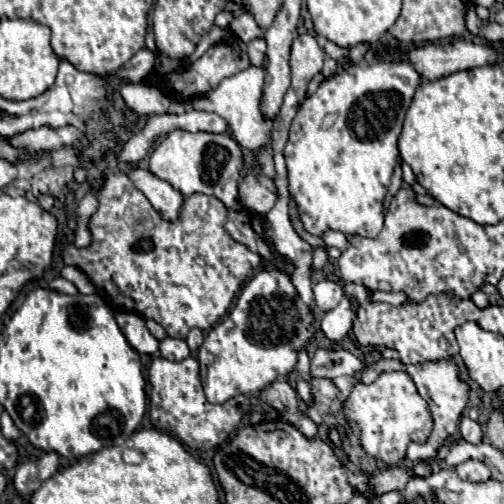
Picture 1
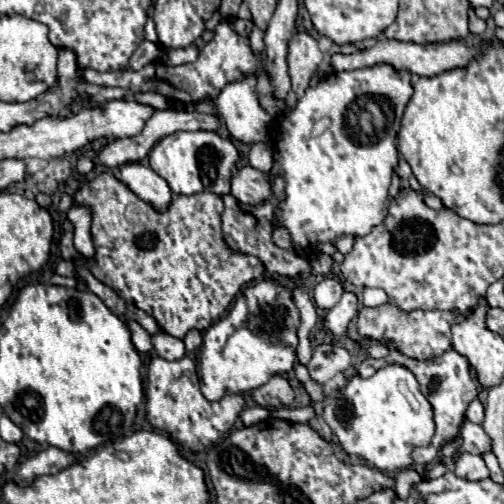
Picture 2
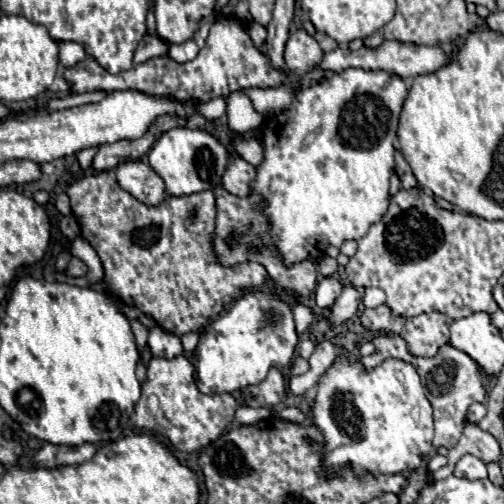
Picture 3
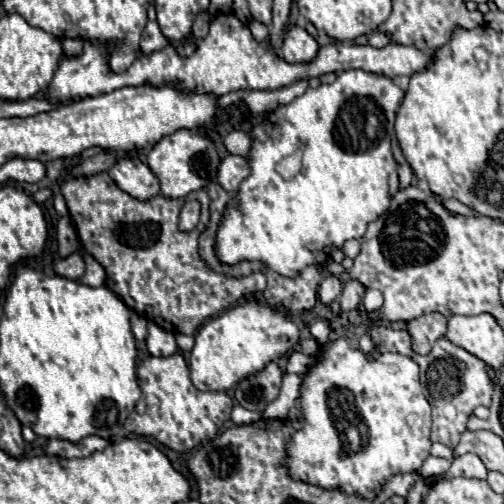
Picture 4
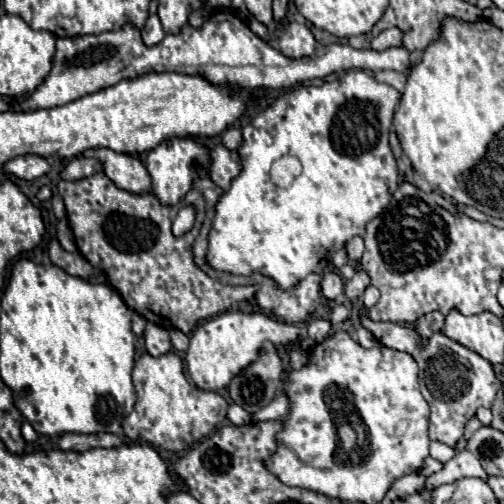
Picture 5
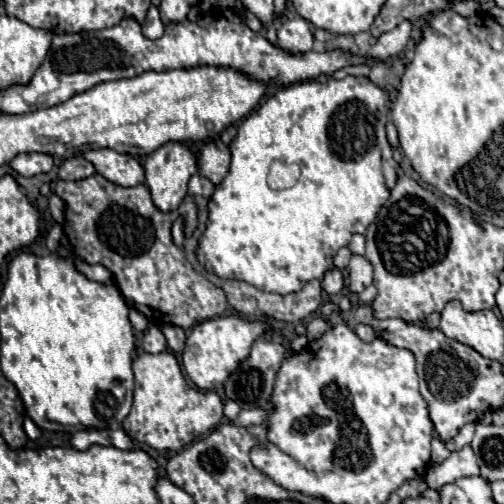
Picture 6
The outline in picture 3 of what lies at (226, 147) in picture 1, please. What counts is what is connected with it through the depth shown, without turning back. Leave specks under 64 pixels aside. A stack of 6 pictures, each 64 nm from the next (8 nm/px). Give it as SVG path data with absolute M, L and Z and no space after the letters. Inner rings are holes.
M174 128L164 132L164 136L156 140L156 144L148 152L148 158L154 172L164 180L166 192L170 196L186 196L222 186L222 176L228 168L230 152L206 130Z

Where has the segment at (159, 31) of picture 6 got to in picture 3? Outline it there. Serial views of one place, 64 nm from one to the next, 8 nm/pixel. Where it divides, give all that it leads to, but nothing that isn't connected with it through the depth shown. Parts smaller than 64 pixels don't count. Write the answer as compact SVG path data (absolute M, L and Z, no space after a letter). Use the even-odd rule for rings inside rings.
M146 34L142 38L142 42L138 44L138 50L134 52L134 64L144 64L150 58L162 56L168 52L168 44L164 44L160 38Z

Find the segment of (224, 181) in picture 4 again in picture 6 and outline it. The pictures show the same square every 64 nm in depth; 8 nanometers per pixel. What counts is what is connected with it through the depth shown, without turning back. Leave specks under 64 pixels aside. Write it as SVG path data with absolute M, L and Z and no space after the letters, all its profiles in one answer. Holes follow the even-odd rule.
M216 140L216 142L208 142L200 152L200 172L210 178L210 182L214 184L220 184L224 180L224 176L228 174L228 168L230 168L230 148L222 142L222 140Z

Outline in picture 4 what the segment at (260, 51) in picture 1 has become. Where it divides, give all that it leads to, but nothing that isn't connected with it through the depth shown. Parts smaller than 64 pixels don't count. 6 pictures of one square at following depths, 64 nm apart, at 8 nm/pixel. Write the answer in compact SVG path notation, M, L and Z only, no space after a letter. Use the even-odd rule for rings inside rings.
M252 20L250 24L248 24L248 28L250 28L250 32L252 32L252 36L254 36L254 40L256 42L266 42L268 40L268 28L264 26L264 24L260 24L260 22L256 22L256 20Z

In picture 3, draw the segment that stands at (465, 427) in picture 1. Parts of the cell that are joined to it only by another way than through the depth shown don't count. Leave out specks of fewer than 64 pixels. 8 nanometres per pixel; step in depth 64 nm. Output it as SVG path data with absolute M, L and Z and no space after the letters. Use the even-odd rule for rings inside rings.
M466 424L462 438L458 440L458 444L450 450L448 454L448 464L436 472L432 472L430 476L434 480L442 480L446 476L450 476L454 472L456 462L464 456L464 454L474 454L484 462L500 462L500 446L496 442L496 438L488 432L484 432L480 426L476 424Z

